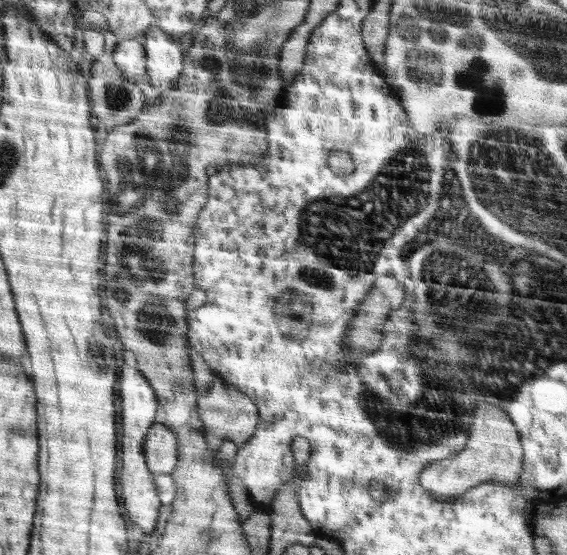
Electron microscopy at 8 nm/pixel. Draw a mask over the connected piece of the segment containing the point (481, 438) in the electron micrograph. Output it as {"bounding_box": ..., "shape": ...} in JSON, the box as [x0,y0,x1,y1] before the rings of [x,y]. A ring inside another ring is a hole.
{"bounding_box":[420,403,524,498],"shape":[[[479,403],[473,413],[473,425],[466,449],[454,458],[427,465],[420,475],[420,485],[439,498],[461,497],[481,483],[498,482],[508,487],[516,485],[520,480],[524,454],[521,437],[506,411],[492,403]]]}

